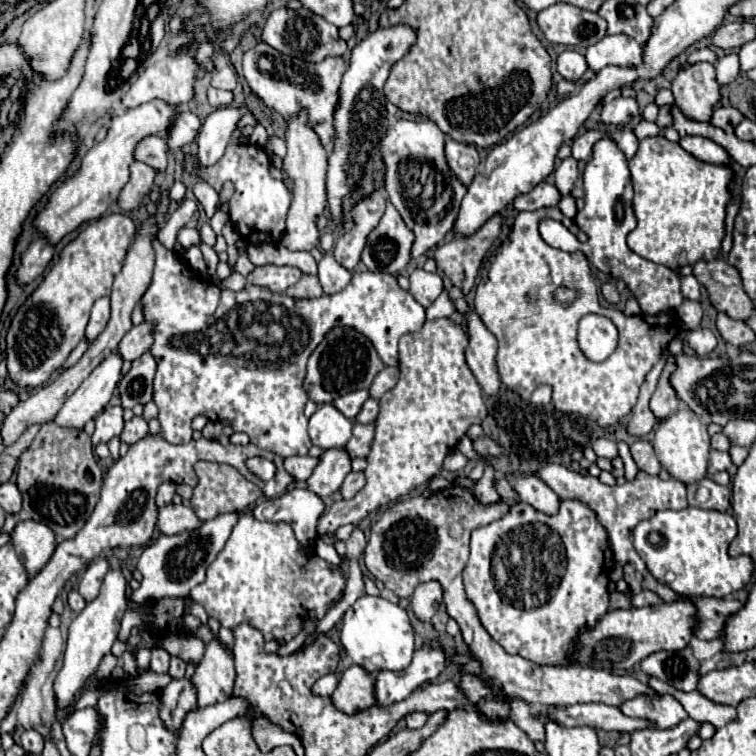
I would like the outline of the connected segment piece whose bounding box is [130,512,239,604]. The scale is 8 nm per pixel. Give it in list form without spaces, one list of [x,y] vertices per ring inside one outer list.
[[[237,512],[233,514],[221,514],[213,520],[203,522],[199,530],[175,534],[175,536],[157,536],[141,554],[137,562],[137,570],[143,574],[143,582],[139,590],[131,593],[130,599],[137,604],[145,604],[151,600],[161,598],[185,598],[191,588],[195,588],[205,578],[207,566],[213,562],[213,558],[221,552],[225,546],[231,528],[237,524]]]

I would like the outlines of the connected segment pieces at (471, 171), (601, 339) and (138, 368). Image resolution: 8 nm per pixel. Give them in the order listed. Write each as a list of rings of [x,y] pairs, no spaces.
[[[447,138],[445,156],[447,156],[449,168],[453,170],[453,174],[457,174],[457,178],[461,178],[461,182],[465,186],[469,186],[477,172],[477,166],[479,166],[479,154],[477,154],[475,146]]]
[[[585,316],[579,322],[577,342],[587,360],[603,362],[617,348],[615,328],[605,328],[605,322],[599,322],[599,316]]]
[[[145,352],[141,358],[133,360],[133,368],[119,382],[123,408],[133,408],[135,404],[147,404],[153,398],[155,370],[157,362],[151,356],[151,352]]]

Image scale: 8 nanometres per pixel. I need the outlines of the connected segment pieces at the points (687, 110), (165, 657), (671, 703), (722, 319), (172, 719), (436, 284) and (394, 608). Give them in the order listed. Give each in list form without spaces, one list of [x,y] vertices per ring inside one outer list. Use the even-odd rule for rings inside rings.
[[[709,62],[691,64],[681,68],[673,80],[675,104],[691,120],[707,122],[713,106],[719,102],[719,84],[715,80],[715,68]]]
[[[161,646],[151,648],[151,670],[157,674],[167,672],[169,670],[169,658],[171,658],[171,654],[165,648],[161,648]]]
[[[665,694],[659,698],[633,698],[621,706],[621,712],[631,718],[643,718],[649,720],[653,728],[665,730],[665,728],[675,728],[681,720],[689,718],[685,708],[675,700],[673,696]]]
[[[719,312],[717,316],[717,330],[721,332],[723,340],[735,348],[755,340],[755,332],[749,326],[745,326],[745,322],[733,320],[725,312]]]
[[[179,678],[161,692],[161,702],[165,702],[165,710],[161,710],[165,726],[177,726],[179,730],[185,714],[197,708],[197,688],[189,678]]]
[[[415,270],[411,276],[409,276],[409,280],[411,280],[411,288],[409,288],[409,292],[411,292],[411,296],[423,306],[423,308],[427,308],[427,306],[431,306],[433,302],[435,302],[435,298],[443,292],[443,280],[441,280],[441,276],[439,274],[431,274],[431,272],[425,272],[425,270]]]
[[[363,594],[341,620],[341,644],[349,658],[363,666],[367,672],[377,674],[381,670],[403,670],[413,656],[413,628],[403,608],[381,596]]]

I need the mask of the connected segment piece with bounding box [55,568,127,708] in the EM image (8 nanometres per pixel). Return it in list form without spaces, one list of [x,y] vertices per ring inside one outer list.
[[[111,568],[103,580],[101,592],[99,596],[89,602],[83,612],[71,622],[69,626],[69,638],[67,638],[67,650],[65,650],[65,660],[63,660],[63,668],[57,674],[55,680],[55,698],[57,698],[57,706],[71,706],[73,704],[73,696],[79,692],[79,688],[85,684],[85,680],[95,672],[95,668],[99,666],[101,658],[111,652],[113,642],[117,640],[119,628],[121,628],[121,618],[127,610],[127,580],[123,576],[123,572],[119,568]]]

